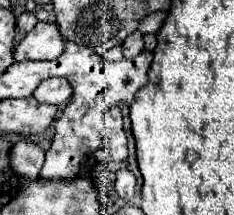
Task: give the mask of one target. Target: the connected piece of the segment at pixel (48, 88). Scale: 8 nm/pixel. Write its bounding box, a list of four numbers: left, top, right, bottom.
[34,78,72,106]

